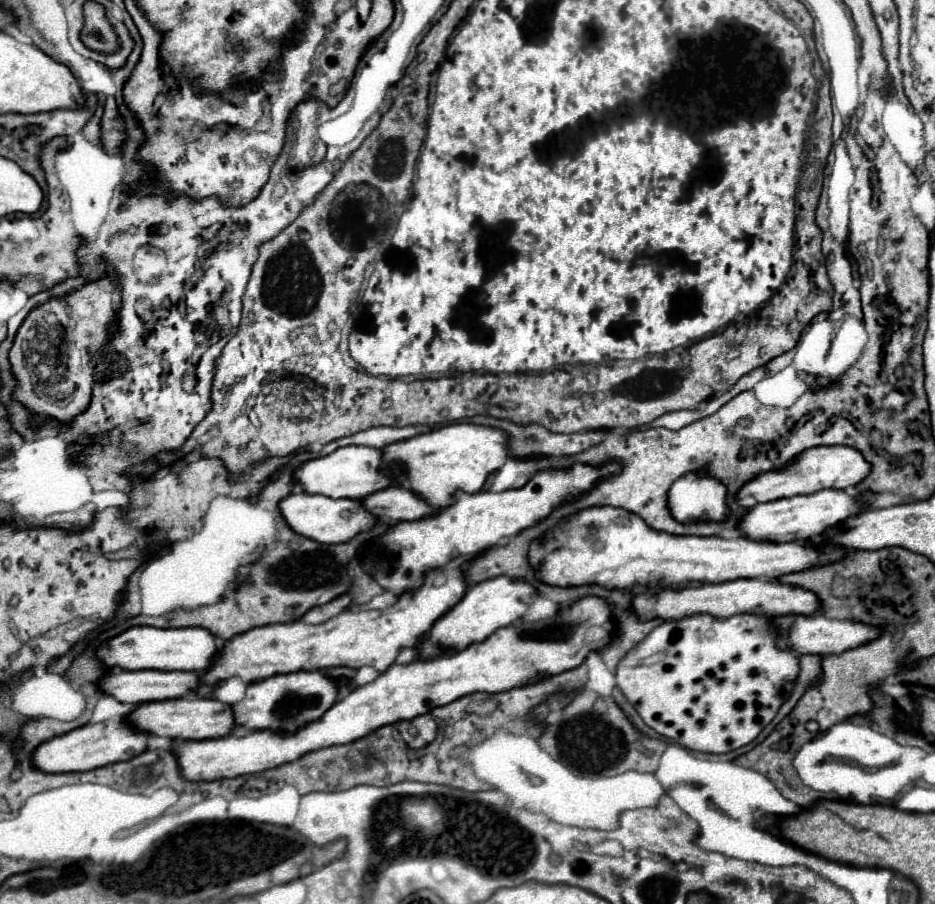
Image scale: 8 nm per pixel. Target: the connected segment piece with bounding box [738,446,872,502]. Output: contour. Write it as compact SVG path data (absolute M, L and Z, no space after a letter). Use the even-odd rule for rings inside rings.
M816 446L808 448L802 452L794 464L786 466L784 470L774 470L774 472L764 472L750 480L748 484L742 486L738 492L738 498L744 496L754 496L756 502L770 502L778 498L788 498L788 496L798 496L798 494L812 494L824 488L854 488L860 484L872 470L872 464L860 454L860 450L852 446Z

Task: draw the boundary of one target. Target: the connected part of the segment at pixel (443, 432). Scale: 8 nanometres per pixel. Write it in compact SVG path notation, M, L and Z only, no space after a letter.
M450 424L440 430L432 430L428 434L420 434L410 440L386 446L384 466L388 466L388 462L400 462L400 484L428 498L428 504L446 508L456 500L456 490L468 494L480 492L488 476L510 460L508 440L510 434L500 428L478 424Z

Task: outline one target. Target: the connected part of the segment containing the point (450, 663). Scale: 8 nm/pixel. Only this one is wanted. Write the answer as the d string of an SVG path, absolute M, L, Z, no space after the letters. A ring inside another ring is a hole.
M584 596L576 600L574 604L560 608L552 618L540 620L540 622L522 622L518 626L504 626L504 630L496 630L492 636L488 636L484 642L472 644L464 648L462 652L448 654L448 656L438 656L432 660L416 660L408 666L392 664L386 672L382 672L374 682L366 686L354 688L348 696L340 698L322 718L316 722L310 722L304 726L304 730L296 730L296 734L280 734L274 730L254 730L248 732L246 736L224 736L224 738L212 738L212 740L200 740L200 742L180 742L174 744L172 750L178 756L182 776L186 780L220 780L220 778L236 778L240 774L256 774L264 772L268 768L276 768L286 762L294 762L302 758L308 752L326 748L326 746L336 746L336 744L350 744L376 728L382 728L386 724L394 724L400 720L412 720L416 716L426 714L432 708L446 706L466 694L472 692L506 692L518 686L524 686L528 682L536 682L536 678L544 678L544 674L560 674L564 670L572 670L584 662L584 658L592 650L600 650L608 646L614 638L614 622L612 622L612 604L606 602L604 598L598 596Z

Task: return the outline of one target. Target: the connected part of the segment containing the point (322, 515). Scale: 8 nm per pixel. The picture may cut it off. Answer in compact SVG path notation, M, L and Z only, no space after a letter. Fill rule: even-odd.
M294 492L288 498L280 502L280 510L284 520L290 524L290 528L306 538L312 538L322 544L340 544L348 542L348 538L354 538L360 532L370 530L376 524L376 518L364 508L362 500L352 500L352 498L328 498L322 494L304 494L304 492Z

